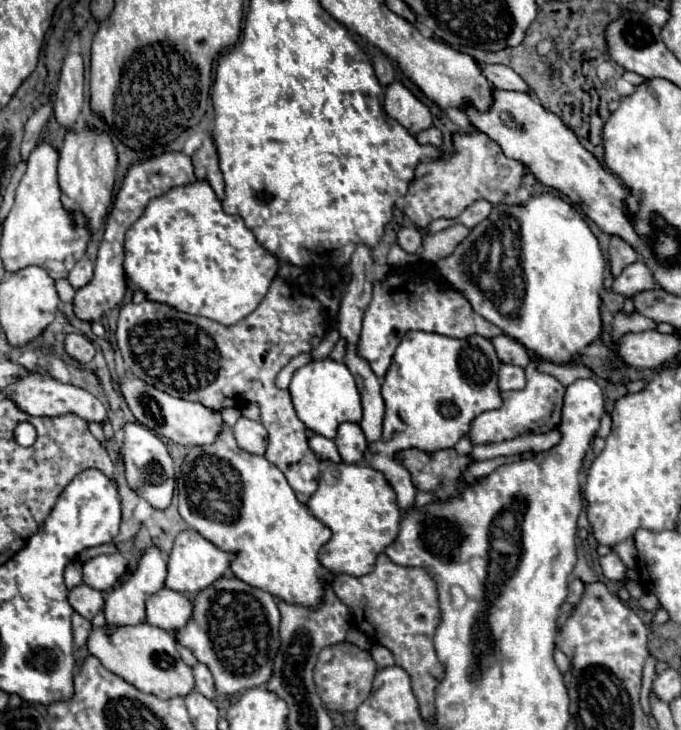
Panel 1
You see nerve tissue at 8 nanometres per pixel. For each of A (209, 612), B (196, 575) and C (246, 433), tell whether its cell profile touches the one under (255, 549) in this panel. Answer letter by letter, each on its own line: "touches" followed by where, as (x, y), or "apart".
A: touches (254, 586)
B: touches (213, 544)
C: touches (243, 448)

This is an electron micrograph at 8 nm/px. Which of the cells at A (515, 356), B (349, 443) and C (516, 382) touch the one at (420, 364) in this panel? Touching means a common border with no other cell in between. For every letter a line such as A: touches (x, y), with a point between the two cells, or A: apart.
A: touches (495, 351)
B: touches (364, 453)
C: touches (497, 378)

